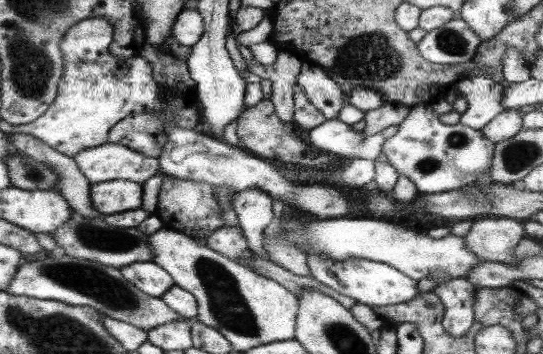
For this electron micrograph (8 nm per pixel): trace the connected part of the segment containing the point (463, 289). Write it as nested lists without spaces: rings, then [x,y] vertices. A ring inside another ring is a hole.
[[[450,278],[434,289],[445,305],[442,324],[451,337],[463,337],[473,325],[476,289],[466,278]]]

